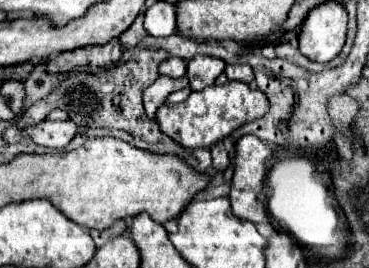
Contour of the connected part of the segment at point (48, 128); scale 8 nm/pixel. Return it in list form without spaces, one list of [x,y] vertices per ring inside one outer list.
[[[44,120],[32,128],[26,128],[28,136],[46,148],[64,148],[76,134],[76,124],[72,120],[66,122],[50,122]]]

